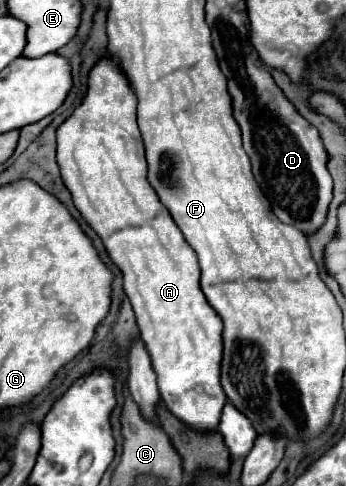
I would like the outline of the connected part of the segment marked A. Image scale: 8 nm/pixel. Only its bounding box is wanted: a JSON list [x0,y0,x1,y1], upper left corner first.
[57,57,227,429]

